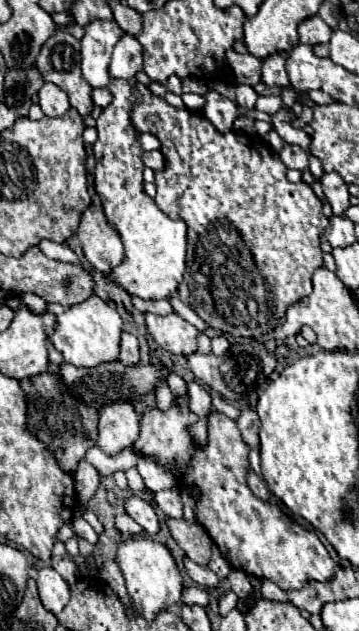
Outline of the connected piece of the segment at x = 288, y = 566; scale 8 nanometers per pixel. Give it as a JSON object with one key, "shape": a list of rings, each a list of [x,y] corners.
{"shape":[[[183,394],[173,400],[169,410],[159,408],[147,408],[141,416],[141,434],[139,440],[133,444],[133,450],[137,454],[143,454],[147,458],[155,458],[165,470],[169,470],[179,484],[183,484],[189,494],[195,498],[197,508],[197,522],[207,530],[209,538],[219,546],[221,554],[233,566],[235,570],[241,570],[249,576],[271,580],[281,590],[297,590],[309,580],[329,582],[337,570],[337,564],[333,562],[331,554],[323,546],[323,542],[317,538],[315,532],[301,528],[295,524],[289,516],[283,514],[279,506],[273,506],[269,502],[261,502],[247,486],[247,472],[249,472],[249,446],[243,440],[237,422],[225,416],[219,410],[211,410],[207,414],[207,442],[199,444],[191,438],[189,428],[199,422],[199,416],[191,412],[189,408],[189,394]]]}

